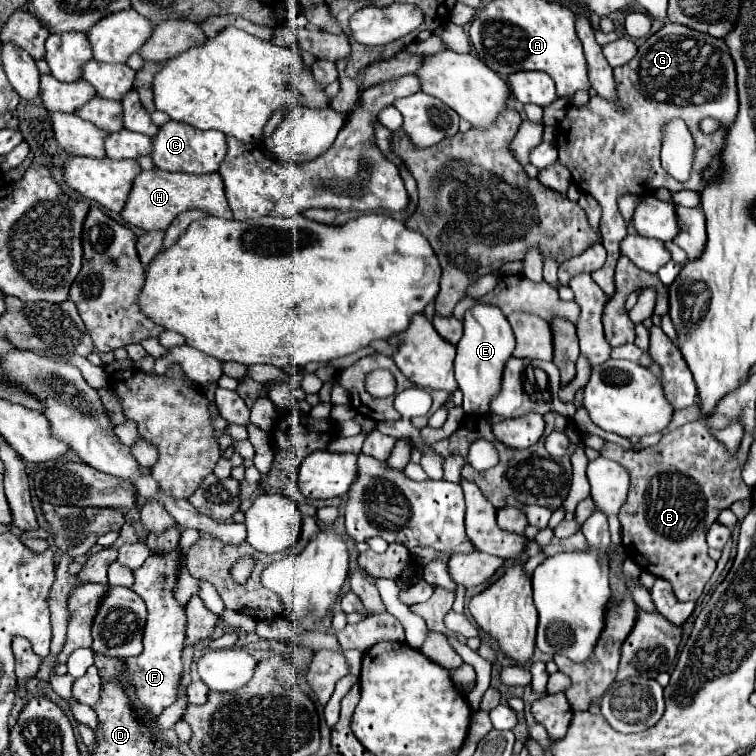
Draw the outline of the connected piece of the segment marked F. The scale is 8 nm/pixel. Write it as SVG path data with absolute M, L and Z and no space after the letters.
M178 553L170 555L150 555L140 569L134 571L132 589L144 599L148 607L148 619L144 627L144 651L138 657L122 659L122 675L136 691L136 699L146 711L146 715L160 715L168 705L176 701L176 685L182 677L182 661L180 651L186 635L186 615L184 609L174 601L172 589L176 583L178 571Z

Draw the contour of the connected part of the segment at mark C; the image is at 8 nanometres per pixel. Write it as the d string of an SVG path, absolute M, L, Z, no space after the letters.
M168 121L152 137L152 161L156 167L166 171L184 171L184 173L212 173L218 171L220 161L226 155L226 135L220 131L198 131L186 123Z

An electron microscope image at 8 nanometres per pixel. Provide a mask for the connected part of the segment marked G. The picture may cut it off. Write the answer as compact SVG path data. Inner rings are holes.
M668 23L664 25L658 33L654 33L652 37L648 37L640 47L638 53L634 55L634 59L630 59L626 65L614 69L614 79L616 79L616 91L618 93L618 103L609 102L602 97L592 97L586 105L570 105L566 119L570 123L566 135L558 135L556 137L556 149L558 149L558 163L564 165L572 177L574 183L588 195L592 195L600 207L602 207L602 221L600 221L600 233L602 233L602 245L608 251L608 259L604 263L604 267L600 271L592 273L592 279L600 285L600 289L612 297L616 293L616 285L614 285L614 267L616 261L620 257L620 241L626 237L626 221L622 219L618 207L616 207L616 199L624 193L634 193L634 195L644 195L648 193L648 183L652 181L654 175L654 189L658 187L666 187L672 193L682 191L682 189L692 189L692 191L700 191L702 189L702 171L708 167L708 163L712 161L714 153L720 151L724 147L724 139L722 133L716 135L702 135L702 131L698 129L700 119L704 117L716 117L722 123L732 123L736 113L738 113L738 95L736 95L736 73L734 73L734 63L732 57L728 53L728 47L724 43L724 39L716 39L710 37L706 33L688 29L684 25L676 25L676 23ZM680 117L688 123L688 129L694 137L696 143L696 159L694 159L694 169L692 169L692 177L686 183L678 183L676 179L672 179L662 167L660 167L660 127L674 119Z

